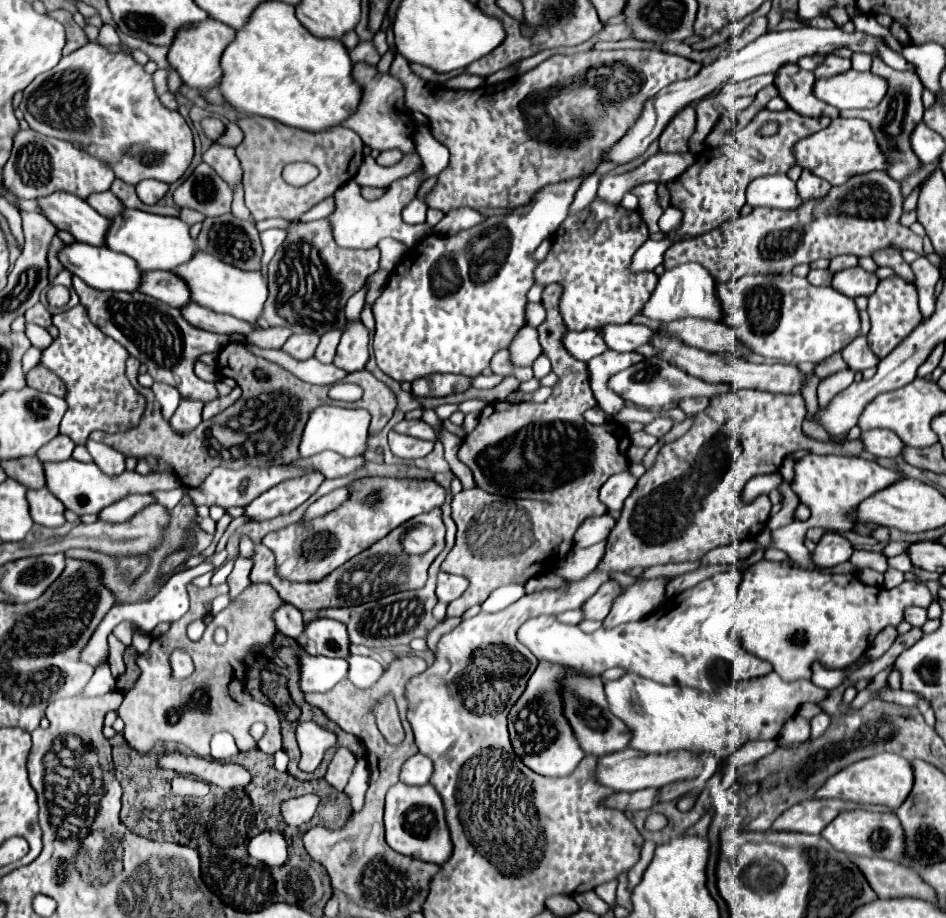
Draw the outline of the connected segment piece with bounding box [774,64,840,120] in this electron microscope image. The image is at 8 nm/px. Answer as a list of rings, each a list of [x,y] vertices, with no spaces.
[[[796,64],[782,66],[776,72],[774,80],[774,84],[780,88],[780,96],[798,114],[810,118],[820,118],[820,116],[828,116],[832,120],[838,118],[840,116],[838,108],[832,108],[830,104],[824,104],[814,96],[814,82],[816,82],[814,74],[800,70]]]

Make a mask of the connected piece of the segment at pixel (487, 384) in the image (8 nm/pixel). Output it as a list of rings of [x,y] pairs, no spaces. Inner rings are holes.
[[[476,376],[472,378],[472,388],[478,388],[478,390],[488,390],[488,388],[494,388],[496,384],[502,382],[502,376]]]

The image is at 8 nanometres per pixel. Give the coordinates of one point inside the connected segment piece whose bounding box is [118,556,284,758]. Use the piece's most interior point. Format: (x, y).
(155, 710)

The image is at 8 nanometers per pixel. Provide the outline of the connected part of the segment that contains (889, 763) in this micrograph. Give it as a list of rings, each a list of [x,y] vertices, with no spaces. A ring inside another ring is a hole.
[[[876,754],[872,758],[860,760],[856,764],[846,766],[838,774],[826,780],[826,784],[816,792],[818,798],[840,798],[850,800],[856,804],[868,804],[868,806],[884,806],[898,810],[902,802],[908,798],[908,794],[914,788],[914,770],[912,764],[896,754]]]

